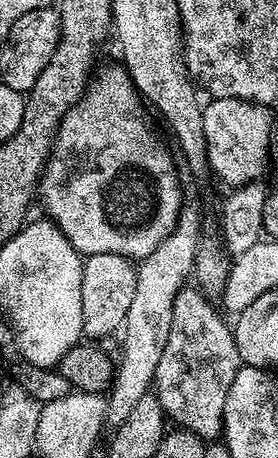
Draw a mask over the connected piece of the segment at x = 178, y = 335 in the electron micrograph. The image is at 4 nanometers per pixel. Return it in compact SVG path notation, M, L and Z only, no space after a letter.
M199 287L181 288L174 298L170 336L166 338L162 358L158 358L154 381L154 394L165 417L205 442L211 442L223 433L226 394L230 394L230 385L242 367L233 329L229 321L227 324L216 313L212 304L215 303Z

